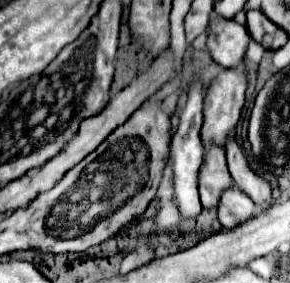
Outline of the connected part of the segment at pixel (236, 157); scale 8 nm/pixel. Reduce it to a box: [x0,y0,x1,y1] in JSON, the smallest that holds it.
[224,134,272,204]

